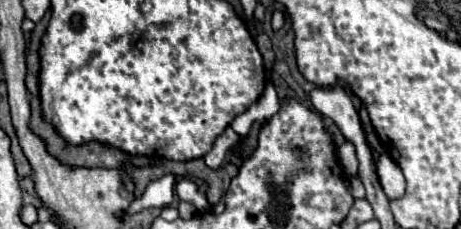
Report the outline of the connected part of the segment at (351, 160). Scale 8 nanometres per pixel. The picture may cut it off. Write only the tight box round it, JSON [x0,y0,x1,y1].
[339,143,357,177]

